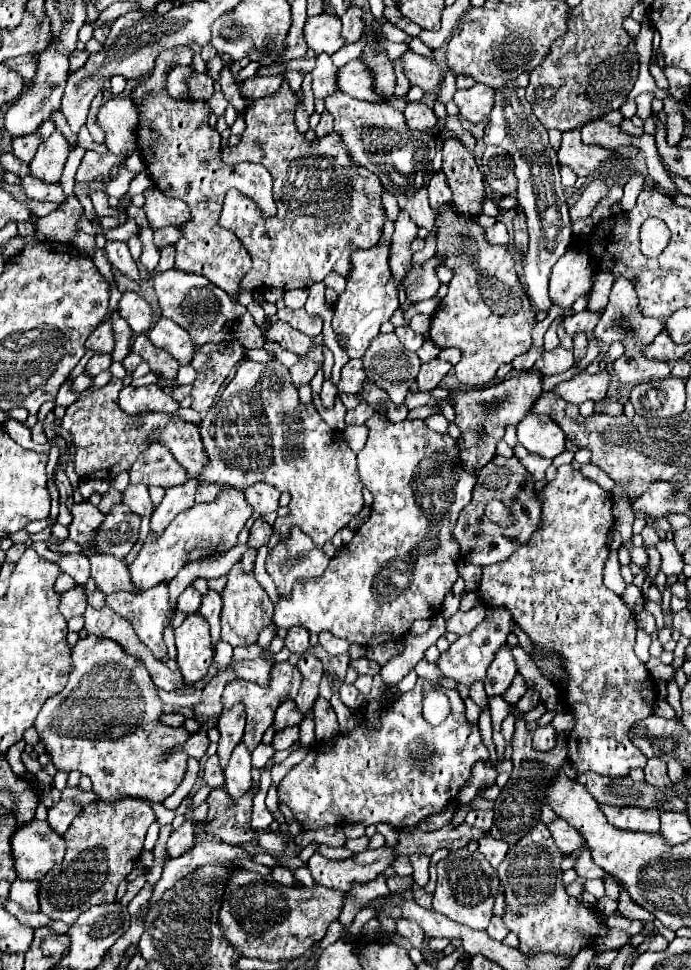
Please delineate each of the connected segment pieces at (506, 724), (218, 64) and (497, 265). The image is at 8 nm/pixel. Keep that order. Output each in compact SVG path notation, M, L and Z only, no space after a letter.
M512 706L510 714L505 718L501 725L501 733L507 744L511 743L512 736L515 730L515 718L513 716L515 709L516 707Z
M214 57L206 63L206 75L212 79L212 81L218 81L220 79L220 71L224 69L224 61L220 57Z
M450 205L436 217L438 239L436 251L444 255L444 265L454 271L448 295L436 309L430 323L430 339L438 347L458 347L462 351L460 363L454 367L456 377L466 387L486 387L500 365L512 363L514 357L524 355L532 345L532 327L536 325L536 311L518 281L512 253L500 245L488 245L484 229L458 215Z

